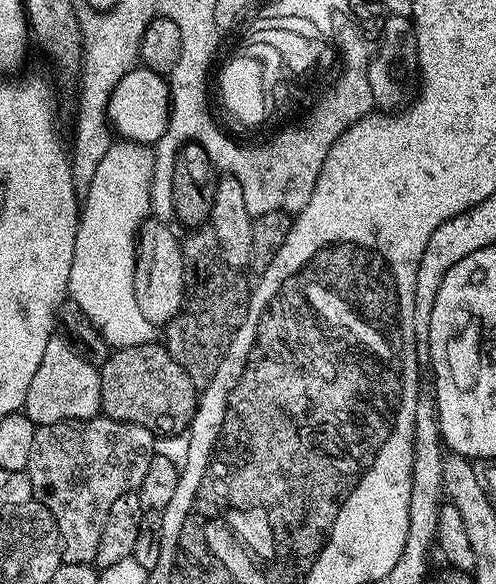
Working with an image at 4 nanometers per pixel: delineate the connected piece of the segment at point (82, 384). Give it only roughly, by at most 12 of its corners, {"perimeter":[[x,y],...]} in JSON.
{"perimeter":[[54,337],[23,414],[37,427],[94,419],[100,373]]}

